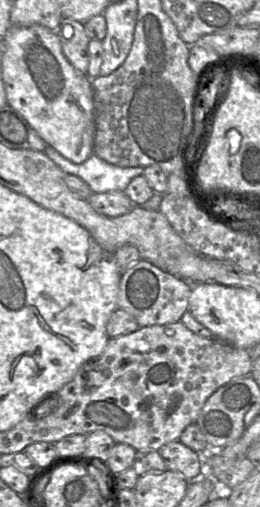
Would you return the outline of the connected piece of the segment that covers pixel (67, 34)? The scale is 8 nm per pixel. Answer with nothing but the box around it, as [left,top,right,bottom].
[56,18,89,76]

